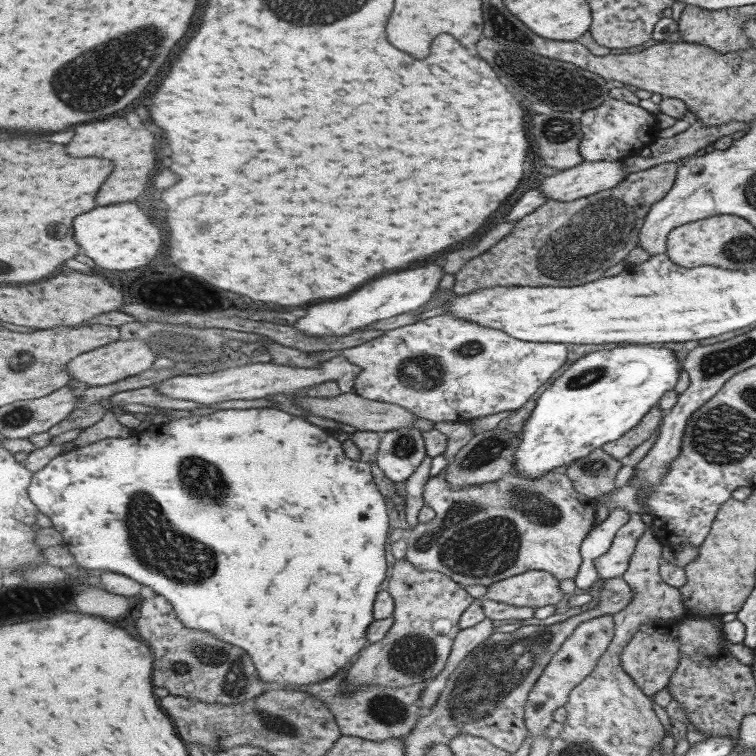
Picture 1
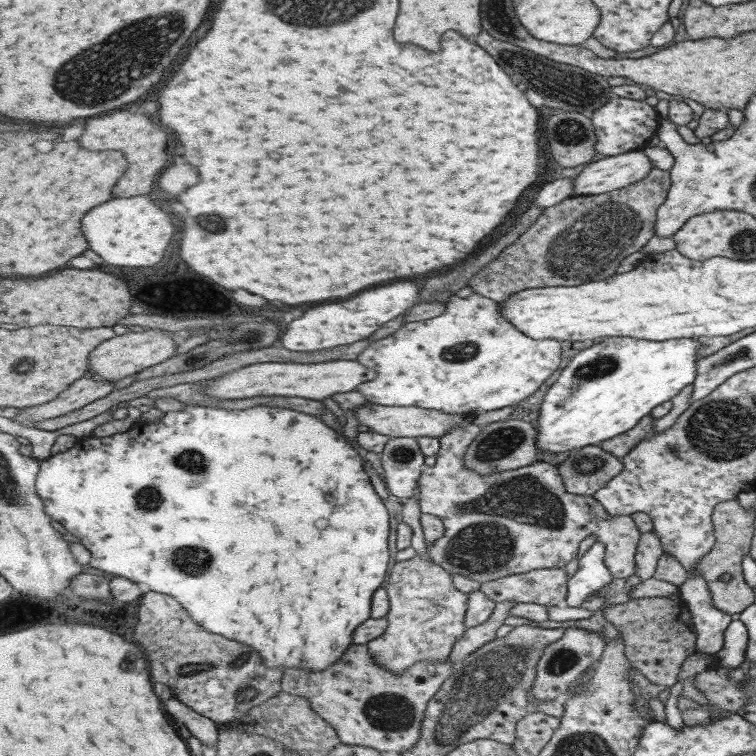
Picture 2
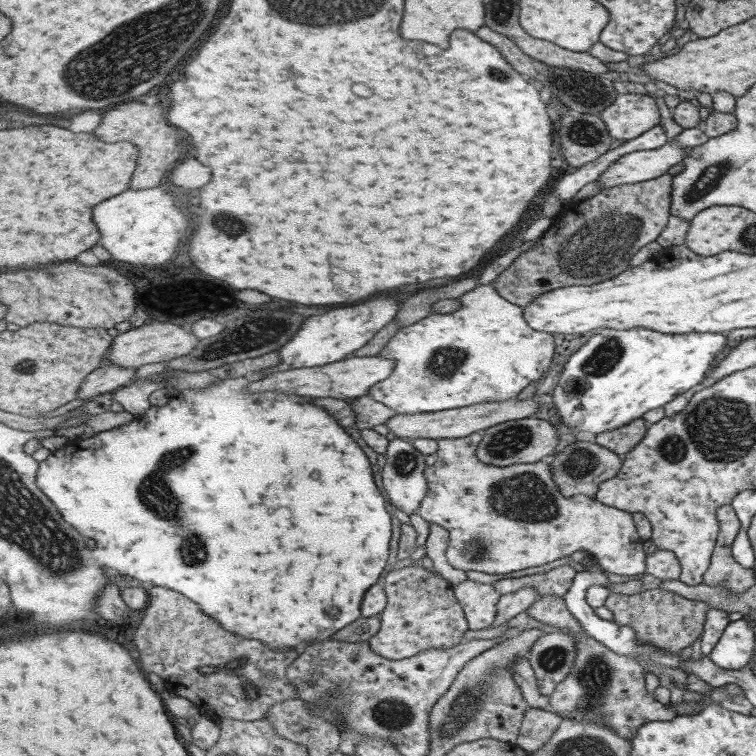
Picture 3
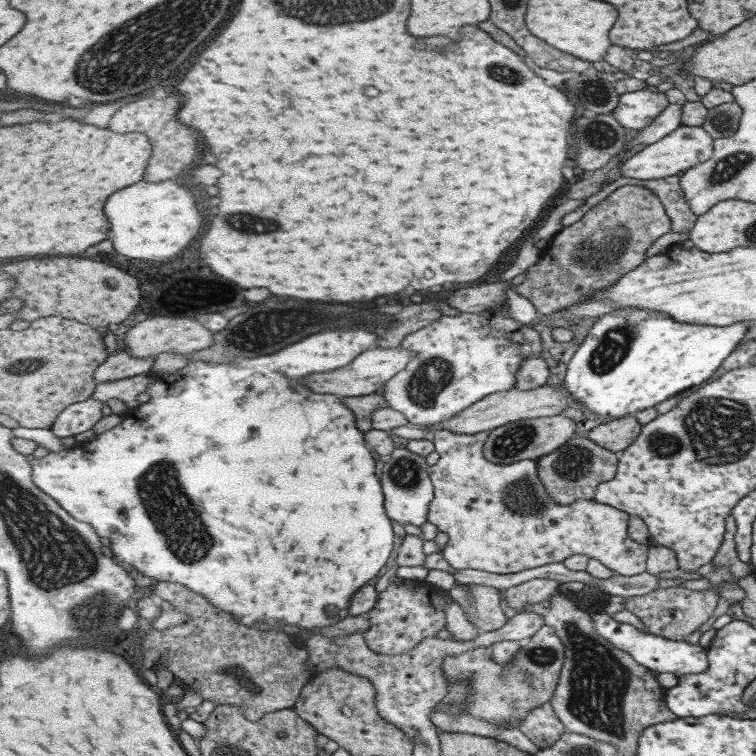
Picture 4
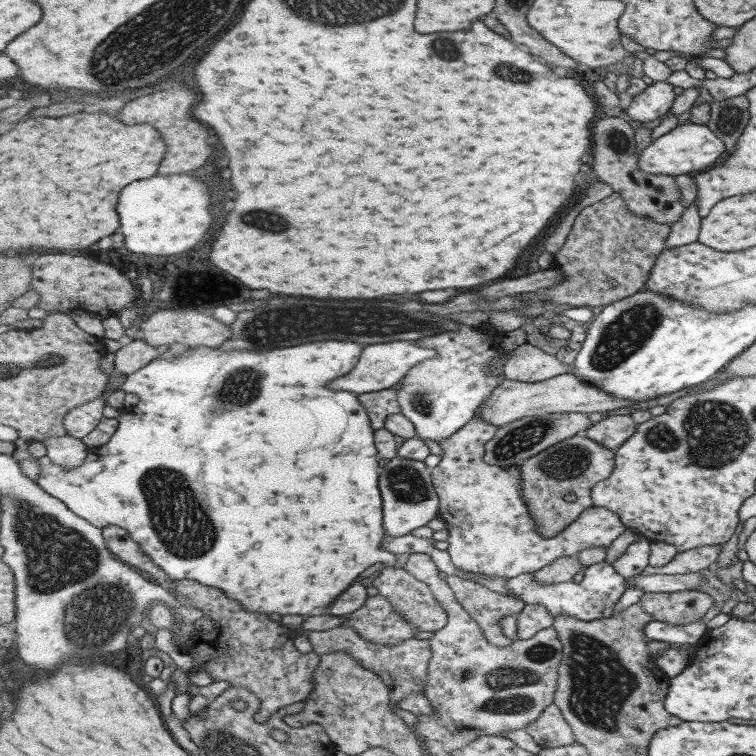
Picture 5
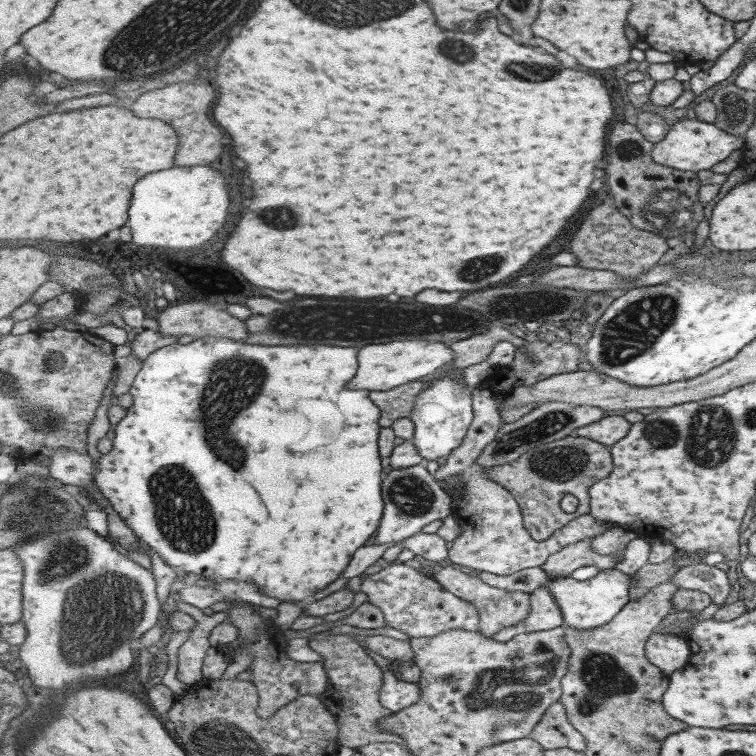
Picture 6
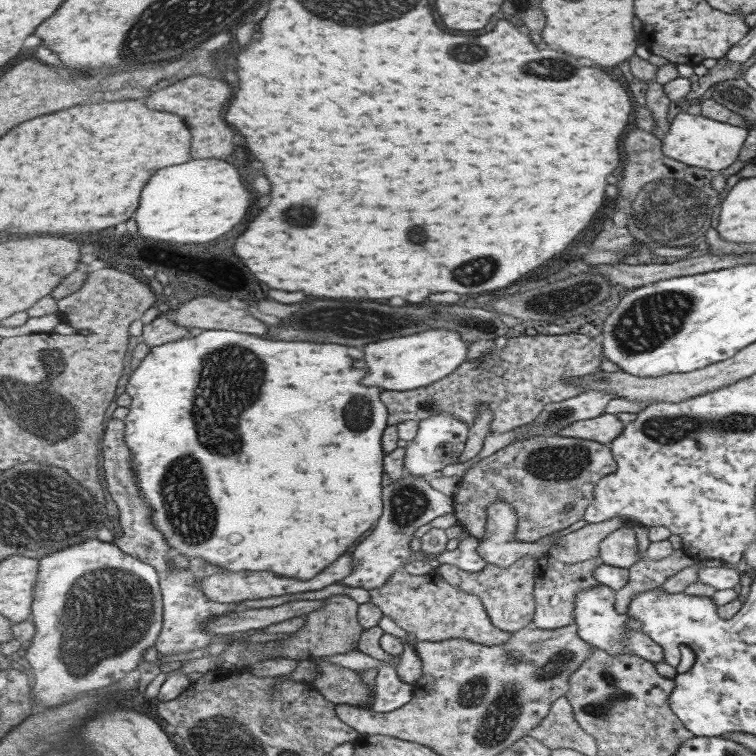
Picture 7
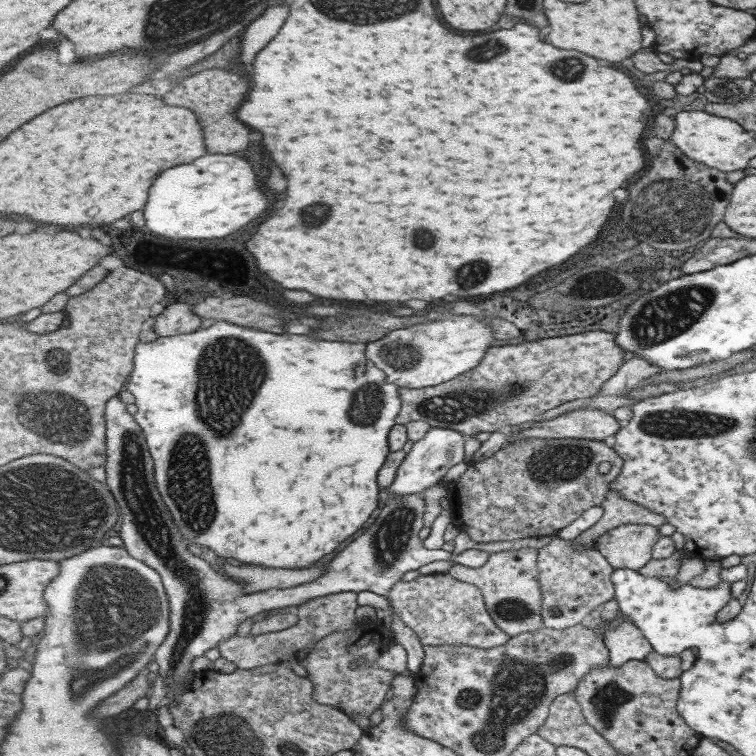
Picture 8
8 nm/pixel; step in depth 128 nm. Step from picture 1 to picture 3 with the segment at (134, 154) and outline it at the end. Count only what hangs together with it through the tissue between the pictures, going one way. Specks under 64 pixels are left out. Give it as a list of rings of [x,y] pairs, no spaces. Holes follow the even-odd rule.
[[[131,102],[131,104],[121,104],[119,108],[107,112],[103,116],[101,126],[95,130],[95,134],[99,134],[99,138],[103,138],[105,142],[135,142],[135,146],[139,147],[138,169],[135,171],[134,177],[131,179],[131,188],[135,190],[143,190],[143,188],[155,188],[163,182],[161,178],[165,178],[169,172],[165,170],[173,170],[179,160],[183,158],[185,152],[185,134],[183,130],[171,126],[167,122],[165,110],[163,106],[147,106],[141,102]]]

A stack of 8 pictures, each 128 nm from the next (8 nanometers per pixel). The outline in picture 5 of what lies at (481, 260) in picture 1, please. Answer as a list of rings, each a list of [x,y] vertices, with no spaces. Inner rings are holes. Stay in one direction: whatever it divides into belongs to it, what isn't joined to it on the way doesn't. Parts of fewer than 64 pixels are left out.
[[[618,192],[612,193],[580,212],[564,245],[555,253],[552,268],[565,275],[564,281],[551,288],[540,289],[541,298],[551,308],[606,307],[612,302],[643,290],[654,268],[654,262],[665,249],[670,226],[638,217],[626,206]]]

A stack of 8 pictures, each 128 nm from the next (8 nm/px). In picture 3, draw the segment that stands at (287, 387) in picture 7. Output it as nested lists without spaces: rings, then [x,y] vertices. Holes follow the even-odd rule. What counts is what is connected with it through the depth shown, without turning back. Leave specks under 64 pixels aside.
[[[395,296],[369,298],[365,304],[335,308],[321,316],[311,316],[303,324],[303,328],[281,348],[281,364],[251,372],[239,378],[212,378],[209,388],[190,388],[180,392],[171,392],[169,401],[165,405],[153,405],[144,415],[136,416],[133,422],[102,431],[86,439],[70,440],[62,449],[49,455],[47,460],[39,462],[35,484],[55,503],[55,506],[59,508],[59,513],[63,514],[63,518],[69,522],[69,525],[73,524],[81,535],[95,541],[96,548],[93,548],[93,558],[97,560],[97,565],[105,569],[112,568],[119,574],[131,576],[141,582],[149,582],[153,587],[164,586],[176,590],[195,601],[203,609],[203,613],[221,623],[220,625],[225,630],[230,630],[243,638],[260,640],[271,646],[273,650],[295,648],[302,651],[307,647],[306,642],[315,643],[331,639],[347,625],[362,618],[365,594],[374,584],[378,583],[377,580],[381,579],[381,574],[385,572],[389,564],[387,562],[389,544],[391,544],[391,534],[393,534],[391,514],[387,512],[385,496],[381,494],[373,478],[371,460],[365,456],[363,448],[343,430],[341,422],[329,410],[326,410],[326,407],[318,406],[317,403],[312,402],[311,398],[293,397],[283,392],[268,390],[253,394],[249,392],[247,385],[266,377],[267,373],[330,365],[349,358],[369,342],[374,341],[376,334],[385,329],[395,316],[397,316]],[[257,506],[265,506],[277,512],[257,512],[257,514],[251,512],[251,508],[257,508]],[[163,510],[167,512],[171,510],[171,514],[163,516]],[[159,530],[161,530],[161,540],[159,540]],[[297,542],[303,546],[285,546],[285,544],[297,544]],[[271,544],[277,544],[277,546],[271,546]],[[249,556],[255,560],[263,560],[263,562],[249,562]]]

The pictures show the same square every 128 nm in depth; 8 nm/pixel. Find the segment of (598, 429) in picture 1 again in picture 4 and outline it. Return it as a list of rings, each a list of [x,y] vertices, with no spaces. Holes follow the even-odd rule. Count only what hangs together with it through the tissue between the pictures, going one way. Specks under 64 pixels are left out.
[[[624,306],[608,312],[589,330],[567,365],[564,388],[578,400],[578,408],[586,408],[607,420],[625,417],[653,407],[691,386],[705,382],[745,334],[745,322],[715,328],[706,324],[679,324],[667,315],[645,312],[643,308]]]

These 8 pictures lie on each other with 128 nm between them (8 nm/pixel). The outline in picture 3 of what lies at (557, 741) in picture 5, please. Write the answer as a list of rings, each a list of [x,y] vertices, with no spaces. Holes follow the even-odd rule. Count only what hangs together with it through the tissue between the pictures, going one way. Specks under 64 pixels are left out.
[[[530,707],[523,719],[517,745],[531,754],[537,753],[551,740],[564,719],[550,708]]]

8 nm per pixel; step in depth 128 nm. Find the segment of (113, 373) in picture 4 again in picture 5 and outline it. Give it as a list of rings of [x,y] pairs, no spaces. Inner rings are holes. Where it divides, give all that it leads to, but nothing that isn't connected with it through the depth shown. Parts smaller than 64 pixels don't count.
[[[142,339],[126,341],[122,347],[115,352],[114,370],[129,376],[137,370],[145,368],[155,360],[157,356],[165,354],[169,346],[151,346]]]

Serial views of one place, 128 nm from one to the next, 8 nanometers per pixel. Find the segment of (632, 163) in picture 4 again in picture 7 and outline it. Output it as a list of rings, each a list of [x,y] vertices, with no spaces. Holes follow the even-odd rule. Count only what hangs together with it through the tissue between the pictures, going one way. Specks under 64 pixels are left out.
[[[685,112],[677,113],[669,124],[669,129],[661,139],[663,153],[667,158],[682,162],[687,166],[718,172],[734,162],[739,148],[747,138],[748,129],[717,122],[715,119]]]

